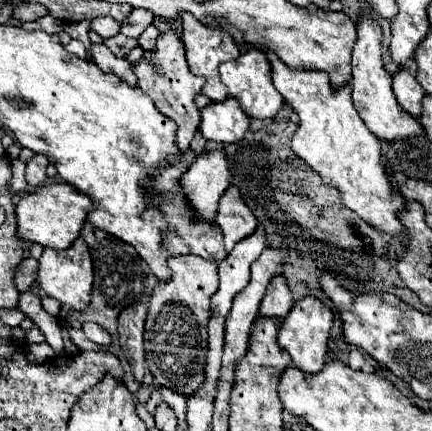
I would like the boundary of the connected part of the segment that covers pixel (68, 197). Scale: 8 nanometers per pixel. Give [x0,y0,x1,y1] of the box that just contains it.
[16,183,94,249]

